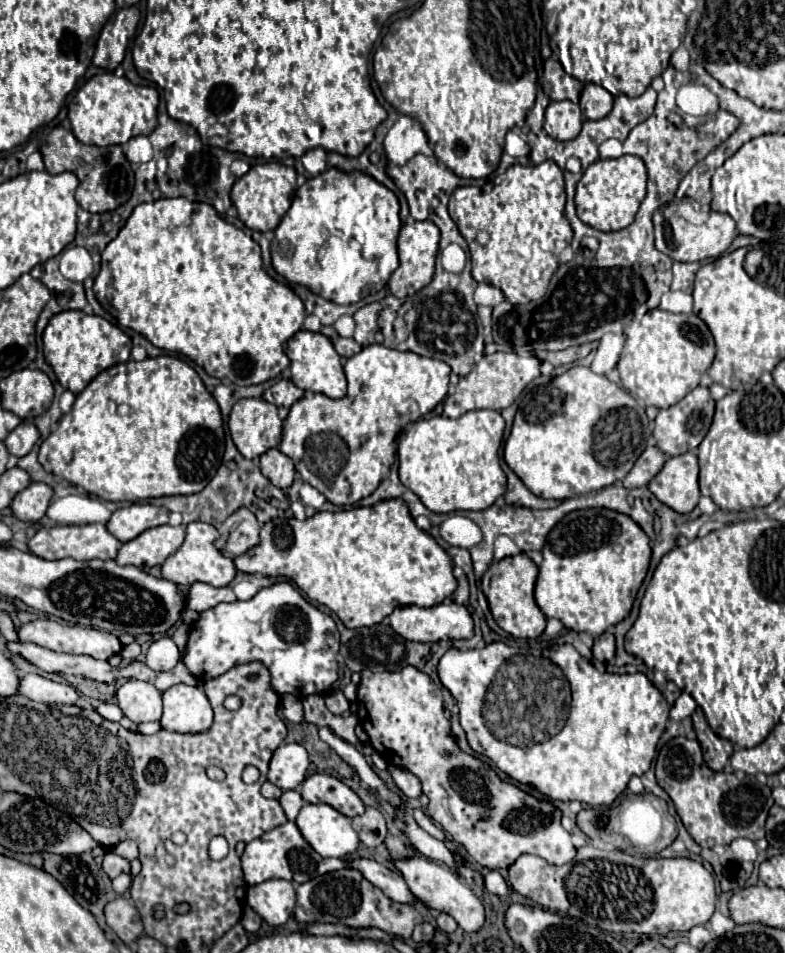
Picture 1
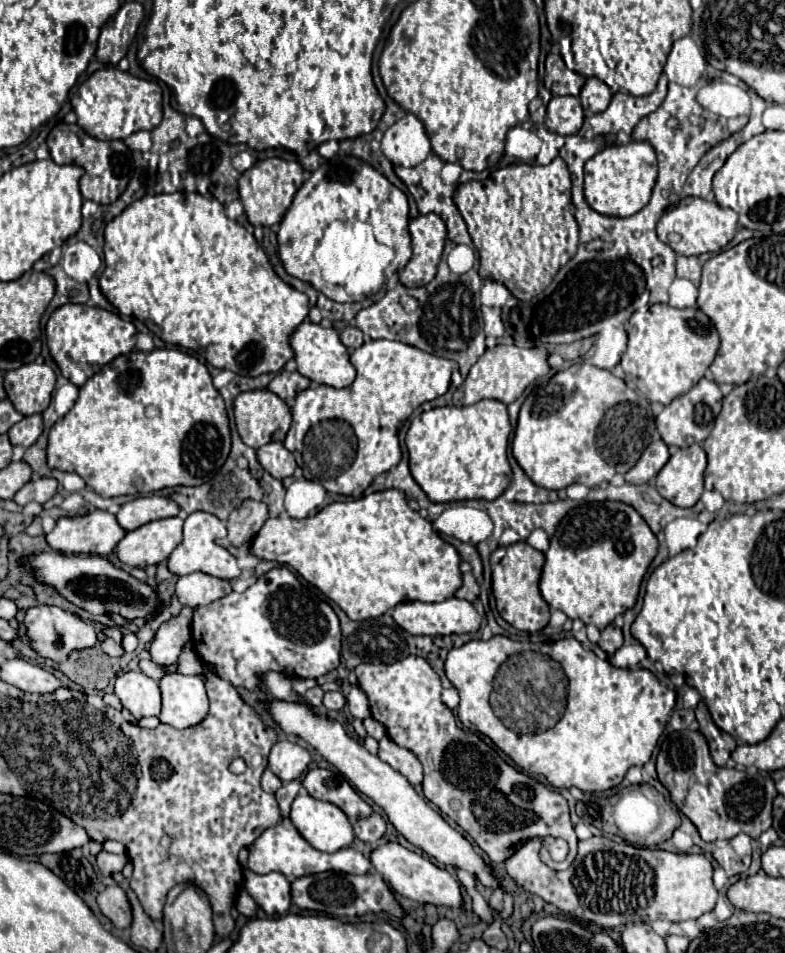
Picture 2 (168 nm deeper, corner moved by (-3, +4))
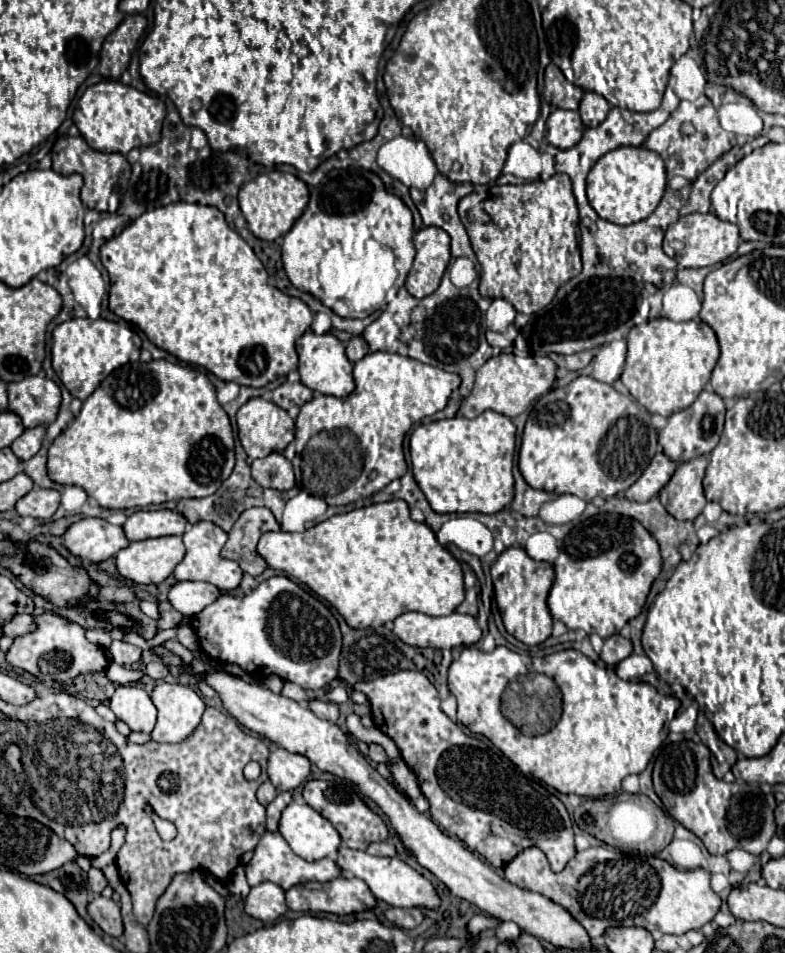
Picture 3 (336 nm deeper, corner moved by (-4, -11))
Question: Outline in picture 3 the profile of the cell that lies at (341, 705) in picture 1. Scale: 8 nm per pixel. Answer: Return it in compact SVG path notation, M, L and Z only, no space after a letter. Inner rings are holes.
M310 701L310 709L320 717L320 719L326 719L326 721L330 721L330 723L336 723L336 719L338 719L338 715L340 715L340 711L338 711L338 705L336 703L332 703L332 701L326 701L326 703L322 703L322 701Z

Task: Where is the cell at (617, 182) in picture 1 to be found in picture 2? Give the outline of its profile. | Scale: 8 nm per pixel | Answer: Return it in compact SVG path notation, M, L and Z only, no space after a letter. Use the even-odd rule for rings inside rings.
M629 142L625 146L607 146L585 164L585 198L589 206L607 216L633 216L651 198L657 180L657 154L649 142Z

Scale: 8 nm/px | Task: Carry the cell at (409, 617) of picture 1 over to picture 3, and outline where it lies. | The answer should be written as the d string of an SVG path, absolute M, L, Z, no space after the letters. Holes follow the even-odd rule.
M454 611L448 617L430 617L424 613L404 613L394 619L394 633L412 647L434 647L434 649L454 649L454 647L470 647L480 641L482 629L478 627L472 615L462 615Z

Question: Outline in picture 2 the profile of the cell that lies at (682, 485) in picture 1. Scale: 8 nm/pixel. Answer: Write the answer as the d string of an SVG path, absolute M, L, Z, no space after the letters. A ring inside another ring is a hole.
M701 444L675 450L669 462L657 474L659 494L675 506L695 506L703 492L705 464L707 458Z

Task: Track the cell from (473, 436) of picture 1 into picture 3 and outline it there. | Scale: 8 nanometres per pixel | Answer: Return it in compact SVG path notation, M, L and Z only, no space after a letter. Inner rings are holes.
M484 411L476 419L452 417L420 425L410 435L414 479L436 513L498 513L514 497L514 435L510 417Z

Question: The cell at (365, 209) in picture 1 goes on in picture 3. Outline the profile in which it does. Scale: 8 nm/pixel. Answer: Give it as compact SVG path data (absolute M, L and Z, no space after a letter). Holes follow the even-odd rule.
M348 167L340 171L330 171L322 179L320 187L312 189L308 207L304 209L300 219L292 225L292 229L284 235L282 263L290 283L296 285L296 289L314 295L336 315L366 317L374 311L383 310L404 286L416 253L412 237L414 237L412 213L402 203L402 199L390 195L384 189L380 177L374 175L372 171L366 171L362 167Z

